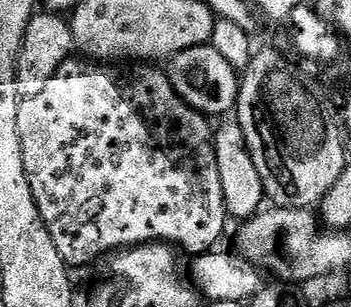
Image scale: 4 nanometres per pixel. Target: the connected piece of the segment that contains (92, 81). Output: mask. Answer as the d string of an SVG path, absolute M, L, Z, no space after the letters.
M76 60L63 63L59 72L51 76L47 88L43 88L39 96L22 98L19 108L19 137L23 139L23 164L27 167L27 180L31 184L39 216L43 216L47 232L51 232L51 240L55 240L55 248L59 248L59 256L63 256L66 266L76 268L89 266L96 258L104 259L118 250L146 246L149 242L163 242L182 251L185 249L189 256L210 253L216 247L213 245L224 236L227 223L223 183L219 181L219 164L215 160L213 147L214 131L211 126L209 130L210 119L200 110L187 105L175 92L168 73L157 71L160 69L156 65L129 64L124 68L114 68L109 64L85 65L89 66L80 66Z

